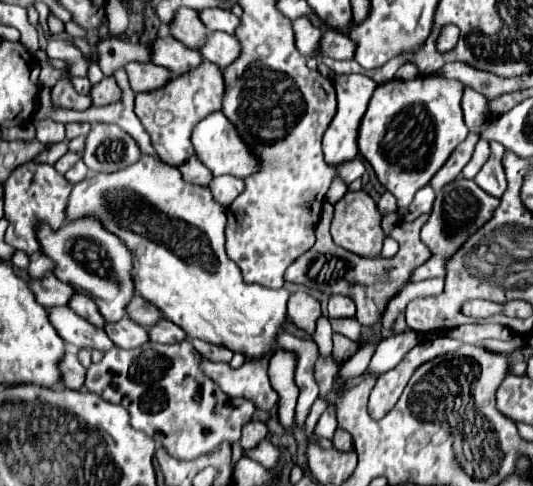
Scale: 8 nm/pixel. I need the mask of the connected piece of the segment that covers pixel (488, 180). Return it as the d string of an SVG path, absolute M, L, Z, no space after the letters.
M491 141L489 147L491 147L491 155L489 155L487 163L481 167L481 171L477 173L475 183L479 187L483 187L483 191L487 191L489 195L503 195L507 189L503 165L501 165L501 157L503 157L505 147L496 141Z

